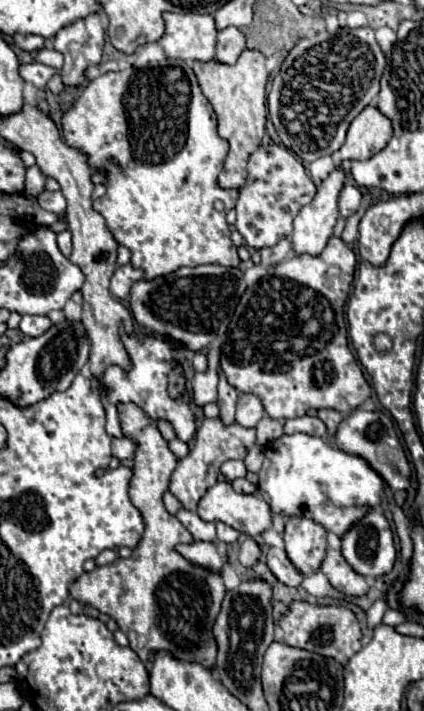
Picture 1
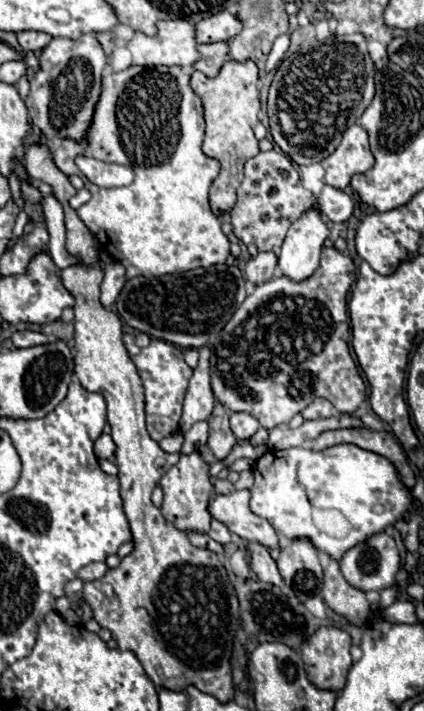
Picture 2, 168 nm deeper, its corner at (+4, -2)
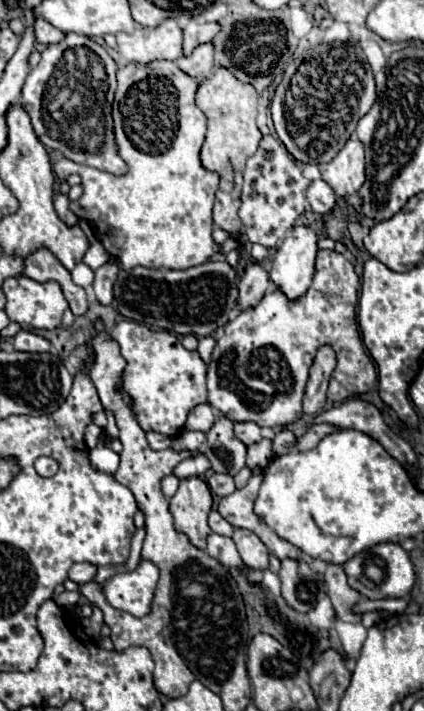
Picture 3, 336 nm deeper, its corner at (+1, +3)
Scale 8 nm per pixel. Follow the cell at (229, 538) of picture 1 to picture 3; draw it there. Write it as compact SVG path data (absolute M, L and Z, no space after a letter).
M213 510L209 514L209 526L215 534L221 534L221 536L231 536L233 534L233 526L217 510Z

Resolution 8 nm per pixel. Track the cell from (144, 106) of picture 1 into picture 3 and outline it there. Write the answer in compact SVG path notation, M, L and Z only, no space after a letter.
M155 60L151 64L131 62L117 72L117 92L113 102L115 138L119 154L127 164L127 174L115 176L97 168L81 166L71 160L57 160L53 172L57 176L79 174L83 194L79 200L71 202L69 208L95 226L95 236L103 248L115 256L123 270L135 266L145 268L167 268L167 270L187 270L191 266L207 262L219 246L211 238L213 230L213 202L219 188L219 174L209 172L201 166L199 150L205 140L205 114L195 104L197 82L179 70L175 62Z

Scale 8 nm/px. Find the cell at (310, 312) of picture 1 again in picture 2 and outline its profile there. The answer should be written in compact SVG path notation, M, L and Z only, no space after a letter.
M324 247L320 265L312 277L304 281L288 281L288 277L280 275L256 285L254 293L246 297L228 325L224 325L218 345L212 349L210 375L216 399L230 411L246 411L254 415L266 429L290 423L290 419L304 411L316 397L328 399L340 413L356 411L366 399L366 385L348 349L350 323L346 295L354 279L354 261L334 247Z

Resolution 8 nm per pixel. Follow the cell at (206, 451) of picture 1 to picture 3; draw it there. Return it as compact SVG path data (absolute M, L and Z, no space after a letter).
M201 478L181 480L177 494L169 500L175 530L183 532L199 550L205 550L205 540L211 534L211 528L207 526L211 504L211 490Z

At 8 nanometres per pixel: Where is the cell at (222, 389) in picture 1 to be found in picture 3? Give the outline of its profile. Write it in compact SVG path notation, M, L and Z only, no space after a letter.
M219 416L213 428L207 434L203 454L209 458L213 472L235 476L245 466L245 444L235 438L233 422L225 416Z

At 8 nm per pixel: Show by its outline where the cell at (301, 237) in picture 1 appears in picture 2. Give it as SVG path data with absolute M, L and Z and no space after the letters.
M310 207L296 219L282 243L278 265L284 275L294 281L308 279L320 261L320 251L328 237L328 223L320 209Z

